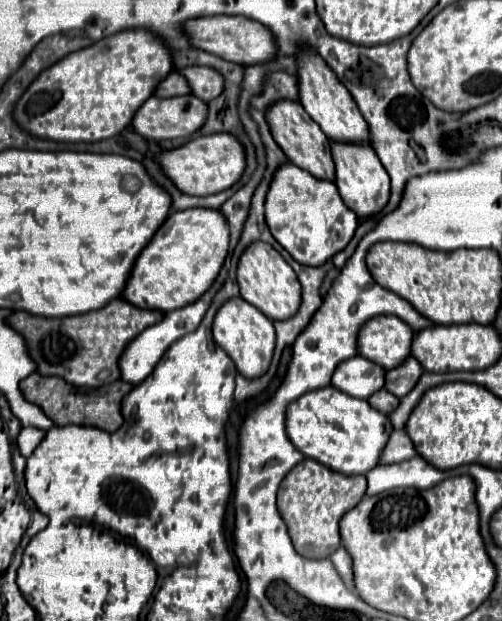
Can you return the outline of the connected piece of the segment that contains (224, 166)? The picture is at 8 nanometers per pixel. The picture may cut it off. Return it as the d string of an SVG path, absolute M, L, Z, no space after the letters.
M229 132L199 136L177 150L159 154L157 162L163 166L165 174L175 182L175 186L191 196L209 196L209 194L223 192L231 188L247 168L243 144Z

